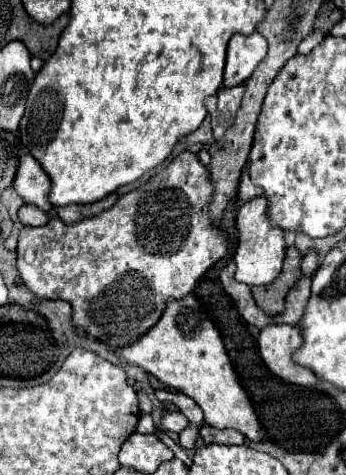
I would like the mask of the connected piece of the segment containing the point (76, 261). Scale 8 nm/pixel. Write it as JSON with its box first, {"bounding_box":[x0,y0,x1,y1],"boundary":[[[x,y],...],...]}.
{"bounding_box":[17,151,227,349],"boundary":[[[183,151],[161,173],[153,175],[139,189],[121,195],[115,205],[101,215],[75,225],[65,225],[57,217],[49,219],[43,227],[23,227],[17,247],[19,275],[35,295],[69,301],[73,307],[73,325],[91,339],[111,349],[125,345],[157,323],[169,297],[181,299],[191,293],[199,277],[227,255],[227,239],[207,217],[211,193],[207,167],[195,153]]]}

